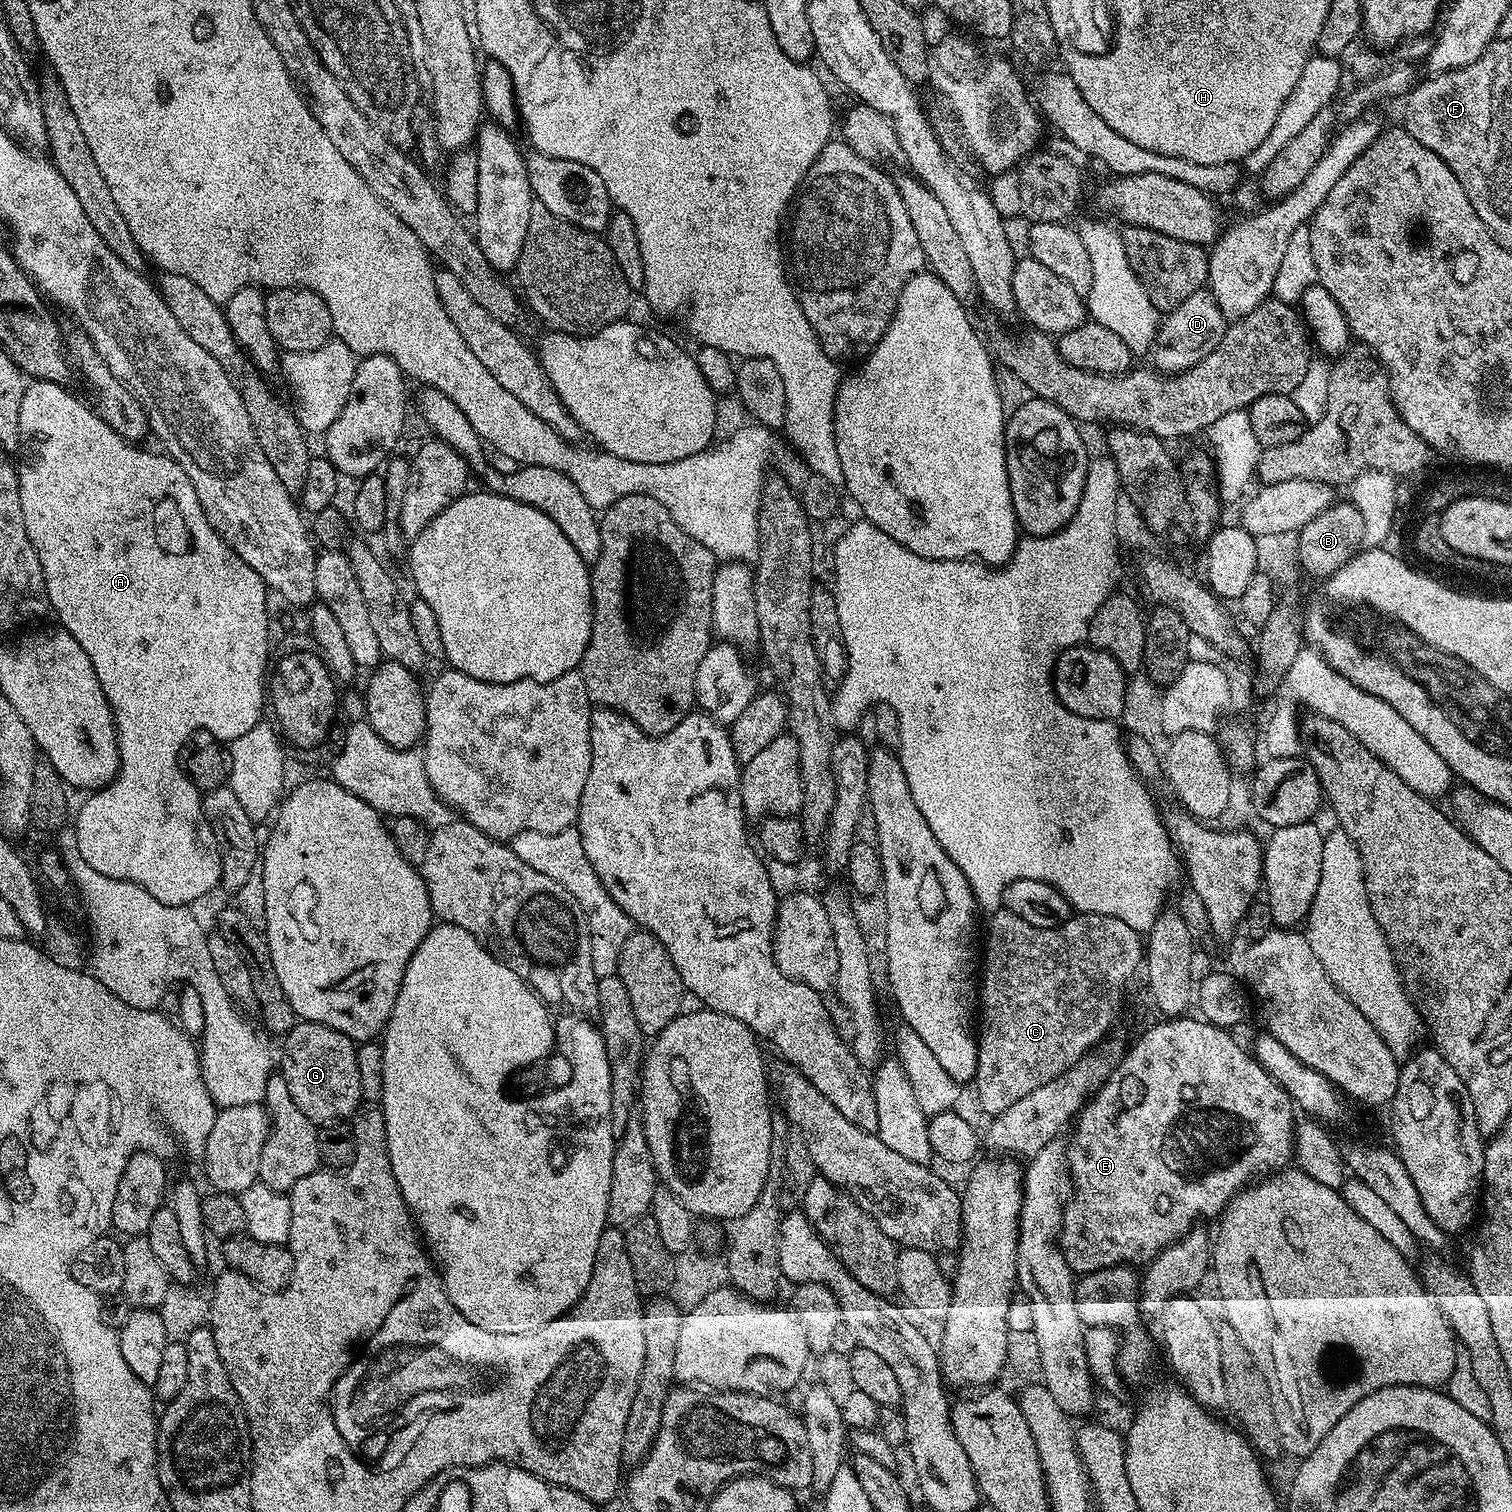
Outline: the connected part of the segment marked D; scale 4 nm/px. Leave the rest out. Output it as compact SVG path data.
M1201 290L1190 294L1182 306L1167 313L1160 321L1156 330L1154 353L1156 352L1155 371L1161 374L1184 372L1190 366L1202 362L1218 342L1222 342L1224 332L1228 329L1229 321L1222 314L1218 302L1212 297L1211 291Z

